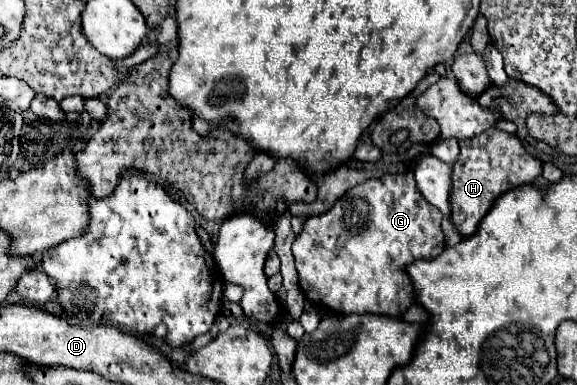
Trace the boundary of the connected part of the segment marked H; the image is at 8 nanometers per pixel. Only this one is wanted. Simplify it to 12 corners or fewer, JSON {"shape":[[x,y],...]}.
{"shape":[[516,135],[460,143],[452,223],[474,235],[492,203],[532,183],[542,163]]}

